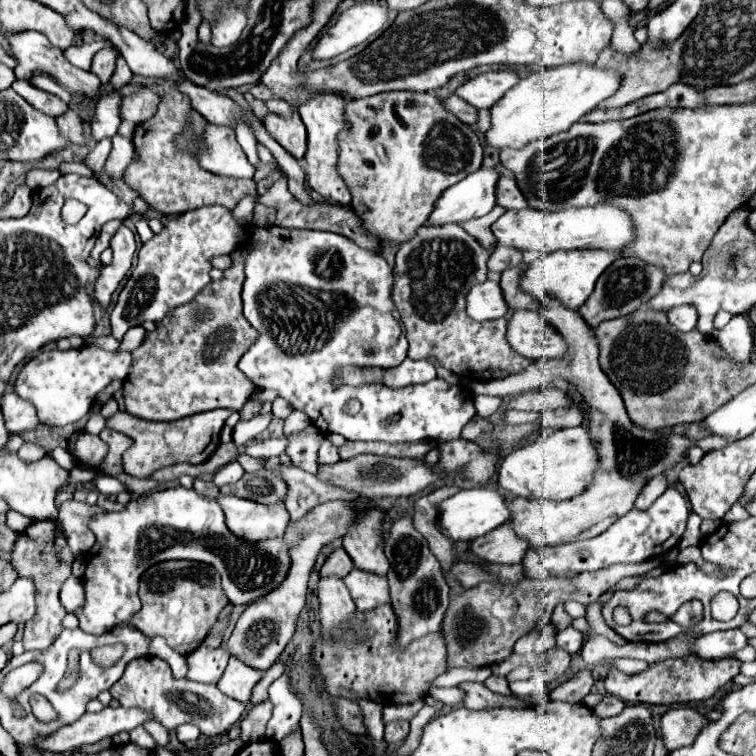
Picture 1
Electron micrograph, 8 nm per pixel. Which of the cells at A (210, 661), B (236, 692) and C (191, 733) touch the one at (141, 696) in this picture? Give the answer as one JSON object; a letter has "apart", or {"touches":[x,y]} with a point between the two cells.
{"A":{"touches":[199,681]},"B":{"touches":[230,696]},"C":{"touches":[190,723]}}

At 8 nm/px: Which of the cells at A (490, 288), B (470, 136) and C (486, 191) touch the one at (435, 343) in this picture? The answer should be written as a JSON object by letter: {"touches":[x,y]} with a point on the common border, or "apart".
{"A":{"touches":[466,306]},"B":{"touches":[413,235]},"C":{"touches":[442,224]}}

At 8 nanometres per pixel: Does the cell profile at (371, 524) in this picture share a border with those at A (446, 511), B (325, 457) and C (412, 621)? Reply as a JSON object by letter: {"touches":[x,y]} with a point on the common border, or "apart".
{"A":"apart","B":"apart","C":{"touches":[385,556]}}

